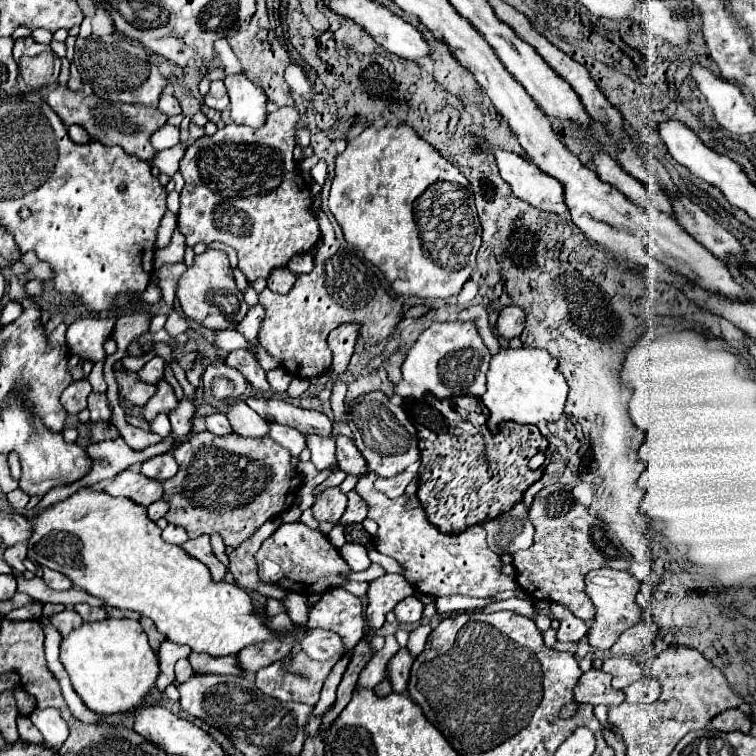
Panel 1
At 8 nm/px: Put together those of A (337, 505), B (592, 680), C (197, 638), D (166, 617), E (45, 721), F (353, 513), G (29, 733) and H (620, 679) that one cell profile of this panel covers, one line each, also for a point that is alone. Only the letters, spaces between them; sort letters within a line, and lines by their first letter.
A
B
C D
E
F
G
H

